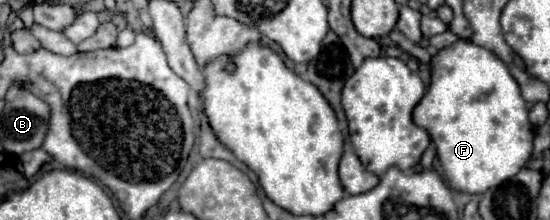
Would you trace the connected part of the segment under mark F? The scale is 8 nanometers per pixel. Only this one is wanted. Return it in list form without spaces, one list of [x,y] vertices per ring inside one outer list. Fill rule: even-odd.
[[[458,40],[450,48],[440,50],[438,56],[430,60],[430,68],[432,82],[420,104],[414,108],[412,118],[418,126],[428,130],[432,142],[436,144],[436,152],[450,186],[466,194],[482,194],[488,188],[500,186],[516,176],[516,172],[532,156],[534,128],[528,120],[528,108],[520,94],[520,86],[508,72],[508,66],[486,48],[480,48],[468,40]]]

